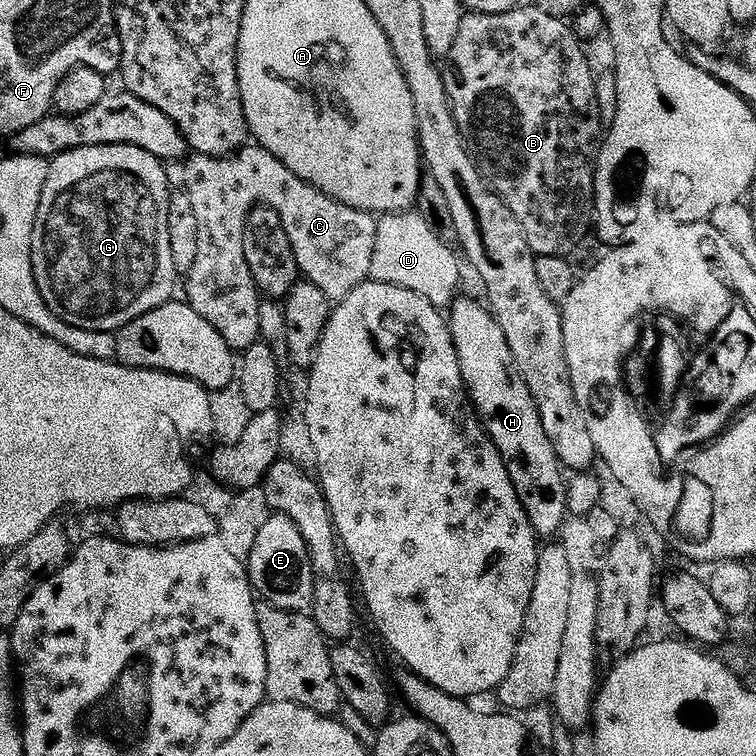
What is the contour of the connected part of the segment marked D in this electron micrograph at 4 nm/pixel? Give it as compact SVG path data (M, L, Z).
M419 211L389 212L381 215L376 225L371 279L377 284L393 284L399 288L414 290L414 294L426 298L426 302L434 307L447 309L457 299L456 287L460 284L461 257L452 246L449 241L440 239L440 235Z

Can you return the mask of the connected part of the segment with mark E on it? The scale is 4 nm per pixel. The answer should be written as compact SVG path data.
M275 513L269 517L256 534L256 541L252 544L252 553L246 556L248 575L252 581L253 589L267 603L273 604L275 608L280 608L284 612L295 612L298 608L296 600L308 602L312 599L312 587L316 581L316 577L312 575L312 559L308 557L308 547L305 539L302 538L301 531L288 515Z

